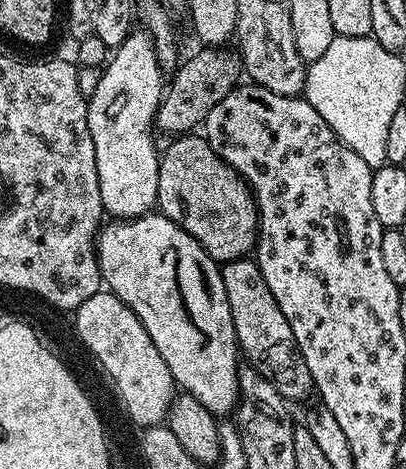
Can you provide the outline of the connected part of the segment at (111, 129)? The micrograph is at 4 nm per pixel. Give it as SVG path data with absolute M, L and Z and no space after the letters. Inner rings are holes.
M137 28L125 37L123 44L112 51L101 70L101 79L93 95L87 99L87 128L91 128L91 140L95 144L95 160L99 176L101 209L110 219L128 220L141 218L157 206L159 192L159 146L153 143L157 109L163 93L163 71L157 62L153 39L144 29Z

